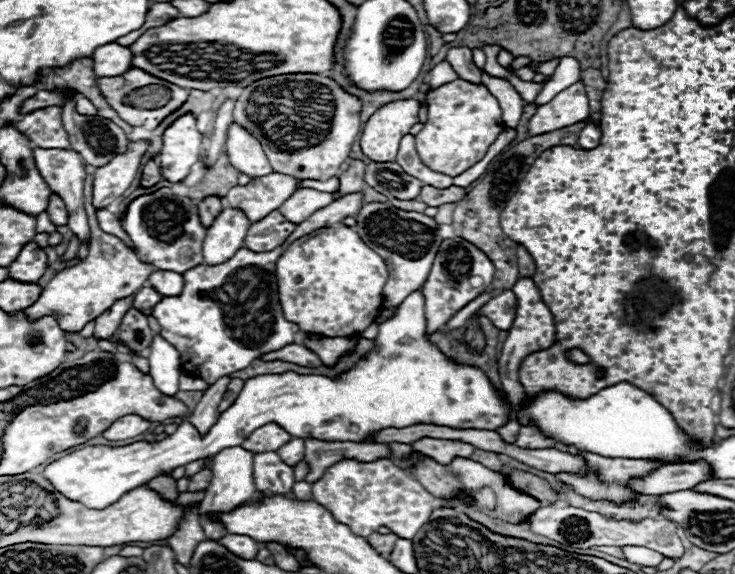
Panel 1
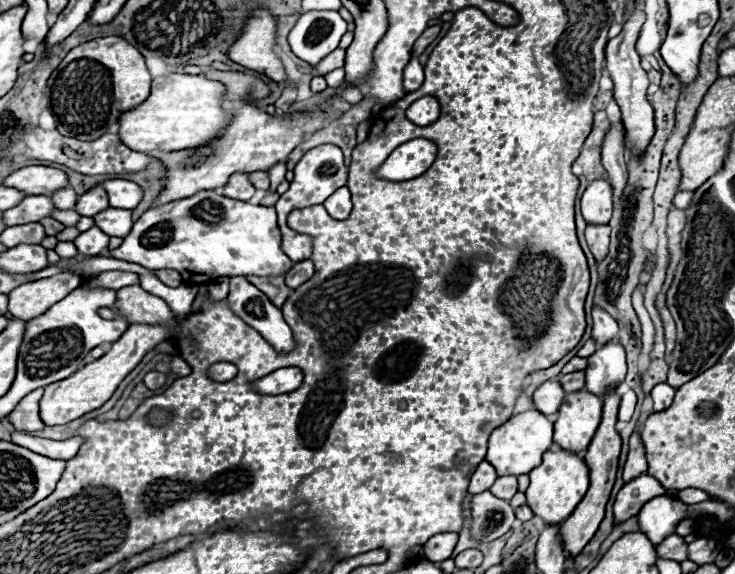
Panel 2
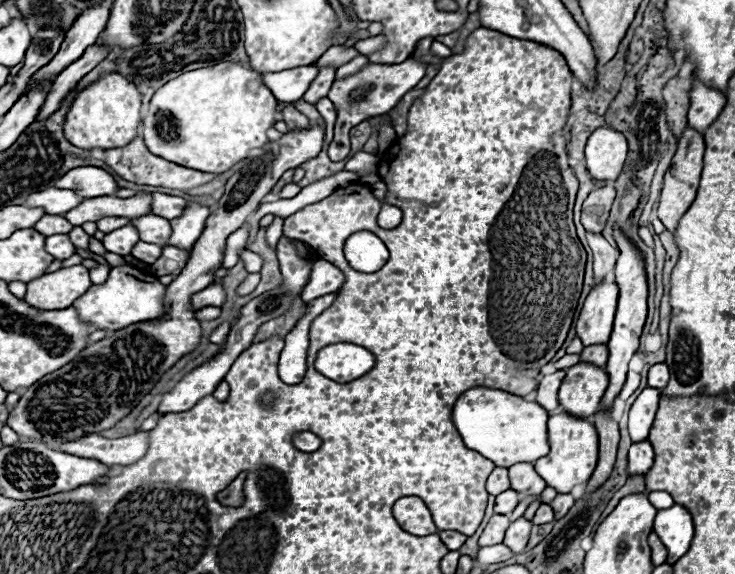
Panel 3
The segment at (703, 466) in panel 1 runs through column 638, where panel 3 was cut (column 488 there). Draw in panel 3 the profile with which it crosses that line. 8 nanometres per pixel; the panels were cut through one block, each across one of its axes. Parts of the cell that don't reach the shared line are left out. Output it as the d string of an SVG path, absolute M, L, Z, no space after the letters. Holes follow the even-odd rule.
M494 468L490 478L488 478L488 494L492 496L498 496L500 492L508 490L510 488L510 480L508 480L508 468Z

